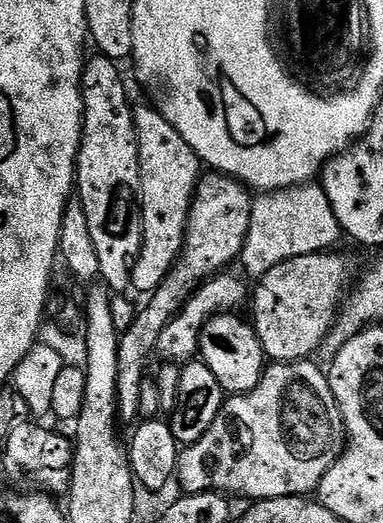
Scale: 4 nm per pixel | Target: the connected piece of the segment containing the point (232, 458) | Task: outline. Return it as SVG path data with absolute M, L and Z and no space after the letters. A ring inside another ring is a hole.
M301 360L298 362L277 362L269 365L267 369L265 369L262 377L258 380L258 384L254 389L250 392L246 392L245 394L231 395L218 412L218 416L214 420L214 424L210 424L210 428L204 433L204 435L201 436L198 441L183 447L180 456L180 464L176 468L176 478L178 479L178 483L180 482L180 486L182 488L181 491L183 491L184 494L223 494L225 496L241 494L242 497L248 498L247 500L263 500L265 498L299 498L316 492L319 488L319 482L323 478L320 472L318 472L318 468L312 468L312 472L310 472L310 468L304 468L304 466L302 466L302 468L298 468L298 460L308 460L308 458L312 456L312 450L310 450L310 448L314 446L314 440L318 442L318 436L322 436L322 434L316 434L316 430L308 430L308 434L304 436L304 438L306 438L306 442L302 440L302 442L300 442L300 446L298 446L298 448L294 448L294 446L292 446L292 434L290 434L288 430L294 426L296 430L300 430L300 432L302 432L302 430L308 426L308 422L320 422L320 426L322 426L322 418L328 418L328 422L330 422L328 426L332 428L332 418L334 418L336 422L343 422L343 418L340 415L336 398L332 395L332 389L328 383L327 373L325 373L323 369L319 370L314 363L315 361L312 360ZM292 384L296 384L296 390L304 390L304 394L300 394L300 398L308 398L308 396L312 396L312 398L314 398L314 402L318 402L318 404L312 404L312 402L310 402L310 404L300 404L298 416L300 416L300 414L304 414L304 416L298 420L298 424L296 424L296 422L292 424L292 420L288 420L288 424L286 424L286 408L288 408L288 402L292 402L292 398L294 398L294 394L292 394Z

